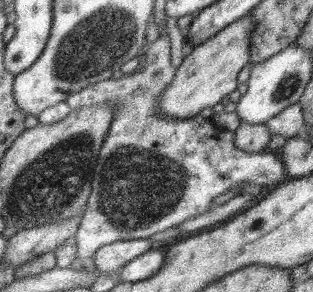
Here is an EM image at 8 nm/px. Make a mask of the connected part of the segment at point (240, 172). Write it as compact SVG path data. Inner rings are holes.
M158 35L158 38L151 43L146 45L143 52L140 55L141 66L138 70L131 74L121 75L118 74L109 79L102 80L100 82L90 84L82 88L76 93L71 93L66 96L65 102L68 104L70 109L78 109L79 107L88 107L89 105L98 105L99 103L104 103L107 99L119 99L119 104L115 105L115 110L113 115L115 115L107 127L106 137L102 141L102 147L100 147L100 153L97 155L96 165L93 169L92 180L91 180L91 192L89 193L84 211L82 212L80 223L77 227L77 232L74 237L76 240L77 250L76 257L80 263L86 259L90 259L92 254L96 249L102 247L103 245L108 245L109 243L115 241L129 240L129 239L144 239L153 233L158 233L158 231L164 231L168 227L177 226L182 220L188 219L190 216L196 215L197 213L202 213L206 211L210 206L215 205L212 203L214 197L218 195L224 195L227 191L230 191L233 187L236 187L242 181L246 181L249 184L254 185L270 185L271 183L283 182L288 176L285 172L284 164L281 162L278 156L278 151L264 150L262 152L244 152L234 148L234 134L233 131L226 131L225 129L218 129L209 118L202 118L200 114L196 114L192 118L178 119L170 116L165 116L164 114L159 114L157 110L157 99L162 93L162 90L172 82L172 77L174 76L175 69L170 63L170 41L168 35Z

